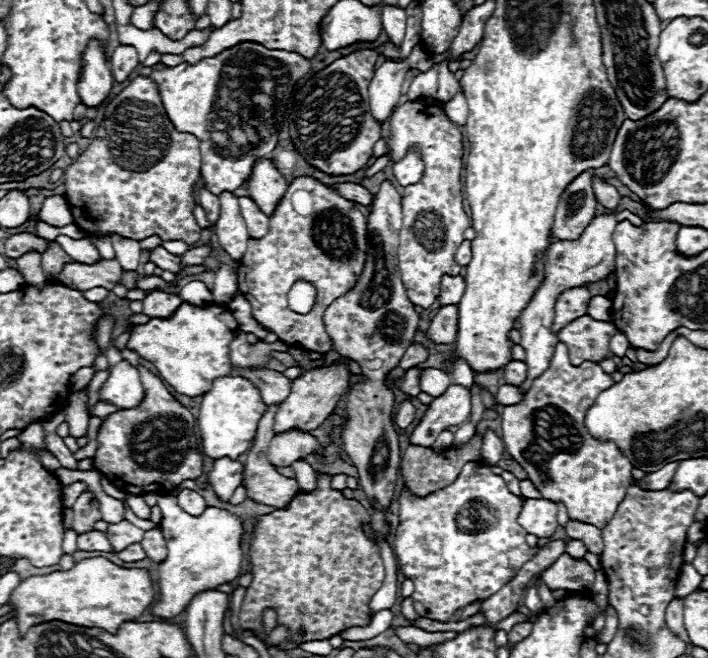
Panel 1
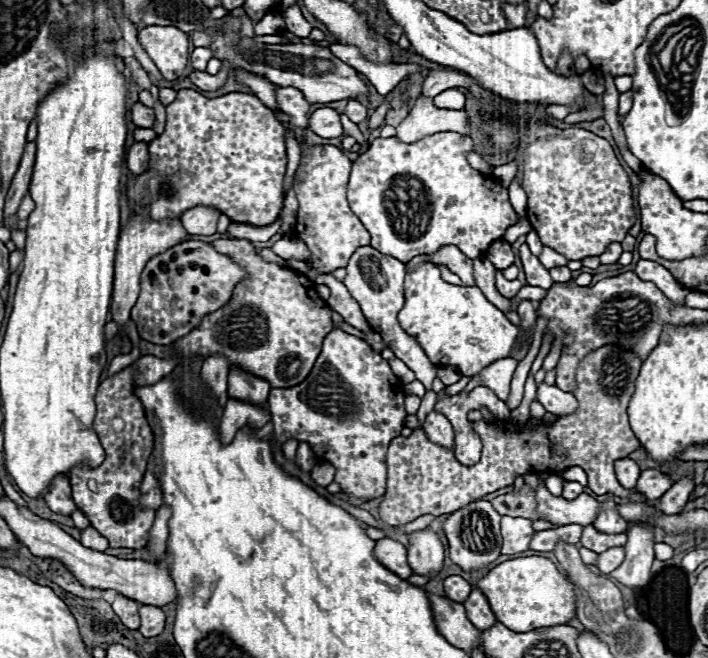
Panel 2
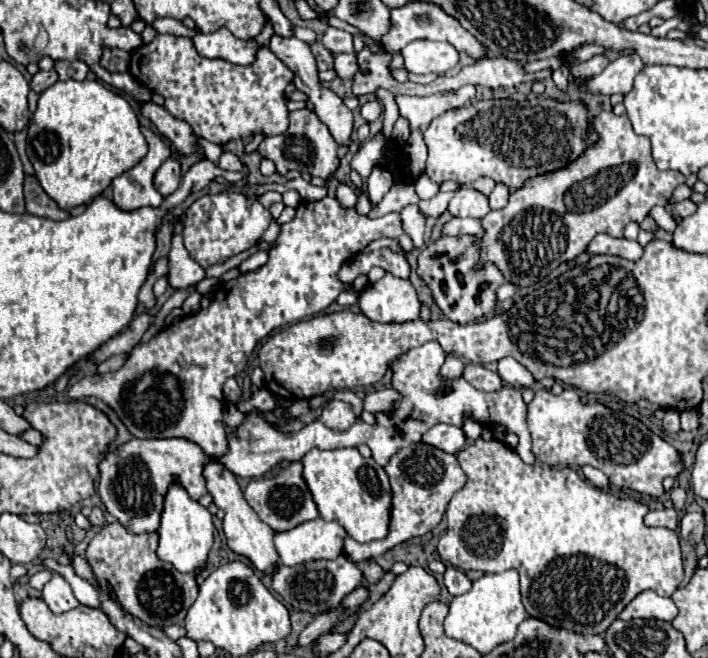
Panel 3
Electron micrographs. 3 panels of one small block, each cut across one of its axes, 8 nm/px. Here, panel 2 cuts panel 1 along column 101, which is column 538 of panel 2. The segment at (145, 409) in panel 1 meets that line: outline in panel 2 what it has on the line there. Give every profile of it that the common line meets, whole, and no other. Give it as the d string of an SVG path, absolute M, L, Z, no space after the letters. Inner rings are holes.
M602 346L594 352L590 352L578 366L576 370L576 390L574 396L578 398L578 412L576 414L566 414L566 416L558 416L558 420L552 426L512 426L508 424L486 424L484 420L474 422L474 430L480 436L484 448L482 448L482 458L478 464L474 466L462 466L456 458L452 450L446 450L434 442L430 442L424 434L424 430L414 430L408 438L398 436L390 442L388 448L388 490L384 494L384 500L380 504L380 518L384 522L388 522L390 526L404 526L408 522L414 522L418 516L424 514L432 514L432 516L442 516L442 514L450 514L456 508L462 508L468 502L480 500L490 492L496 492L504 486L514 484L514 476L516 474L526 474L526 472L562 472L570 466L580 466L586 474L588 474L588 486L594 494L616 494L616 496L628 496L628 494L636 494L636 490L626 490L618 484L616 476L614 476L614 462L620 458L626 458L630 452L640 448L638 438L634 436L634 432L630 430L628 424L628 402L632 398L634 392L634 382L636 376L640 372L640 360L632 354L632 352L616 352L614 346Z

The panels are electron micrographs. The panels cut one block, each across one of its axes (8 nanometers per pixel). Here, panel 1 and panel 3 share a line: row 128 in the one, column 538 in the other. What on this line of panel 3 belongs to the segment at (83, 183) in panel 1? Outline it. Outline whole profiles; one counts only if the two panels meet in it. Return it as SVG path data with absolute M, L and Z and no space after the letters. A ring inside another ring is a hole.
M540 98L540 102L520 106L514 100L488 100L476 106L448 110L434 118L424 132L428 146L426 176L442 184L456 180L472 184L476 178L486 176L494 182L506 184L510 192L522 188L530 178L552 174L578 156L588 146L598 142L598 134L590 132L592 116L588 106L580 100L558 102L554 98ZM488 114L488 120L486 120Z

